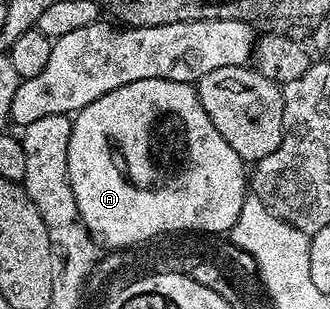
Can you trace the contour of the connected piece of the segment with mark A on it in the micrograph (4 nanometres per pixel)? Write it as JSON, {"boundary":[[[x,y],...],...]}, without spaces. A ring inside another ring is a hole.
{"boundary":[[[146,78],[138,82],[130,82],[126,86],[118,86],[118,90],[110,90],[110,94],[102,94],[90,106],[81,108],[75,113],[70,134],[70,150],[68,151],[68,169],[70,170],[70,186],[74,190],[74,202],[78,202],[80,221],[88,228],[97,245],[110,250],[113,244],[125,244],[127,240],[140,240],[140,236],[149,236],[151,232],[160,232],[160,228],[219,228],[222,234],[231,233],[234,222],[238,222],[238,210],[242,210],[242,202],[246,195],[246,164],[240,159],[233,147],[214,128],[199,100],[197,89],[191,84],[170,82],[158,78]]]}

